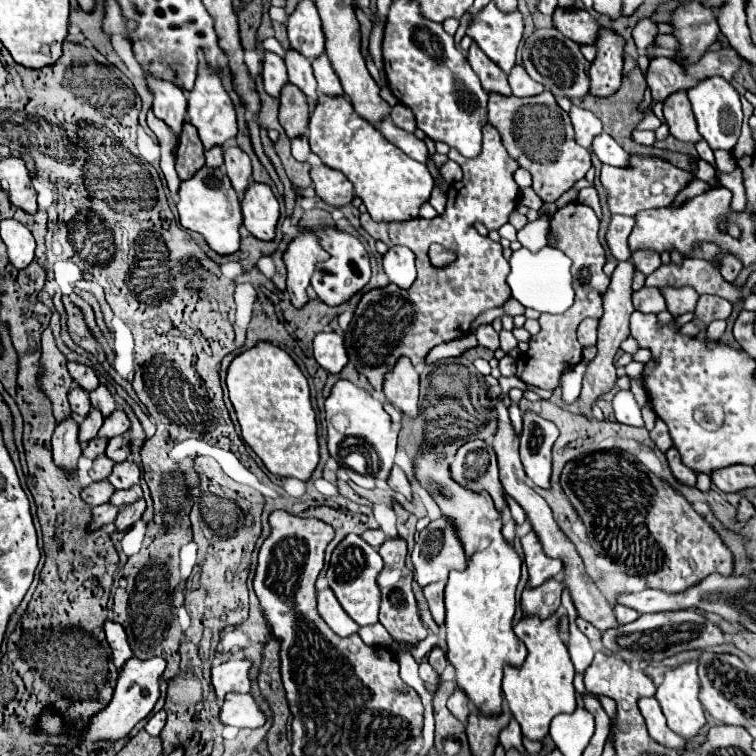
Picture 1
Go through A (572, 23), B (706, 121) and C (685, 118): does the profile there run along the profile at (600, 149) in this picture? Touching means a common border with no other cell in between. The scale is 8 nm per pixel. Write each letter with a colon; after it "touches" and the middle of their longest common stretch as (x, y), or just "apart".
A: apart
B: apart
C: apart

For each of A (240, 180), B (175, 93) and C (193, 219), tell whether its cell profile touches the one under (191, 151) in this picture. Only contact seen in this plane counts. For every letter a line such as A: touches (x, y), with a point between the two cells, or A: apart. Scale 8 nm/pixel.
A: apart
B: touches (181, 130)
C: touches (194, 175)

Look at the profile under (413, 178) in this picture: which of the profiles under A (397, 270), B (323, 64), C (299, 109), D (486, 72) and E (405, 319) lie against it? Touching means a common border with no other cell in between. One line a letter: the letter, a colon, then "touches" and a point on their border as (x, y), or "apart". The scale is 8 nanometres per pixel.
A: apart
B: touches (332, 96)
C: touches (308, 124)
D: apart
E: touches (389, 221)

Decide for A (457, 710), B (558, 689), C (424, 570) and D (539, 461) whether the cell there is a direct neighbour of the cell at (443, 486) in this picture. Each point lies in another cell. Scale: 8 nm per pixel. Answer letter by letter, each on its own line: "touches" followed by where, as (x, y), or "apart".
A: touches (465, 694)
B: touches (512, 664)
C: touches (461, 546)
D: apart

